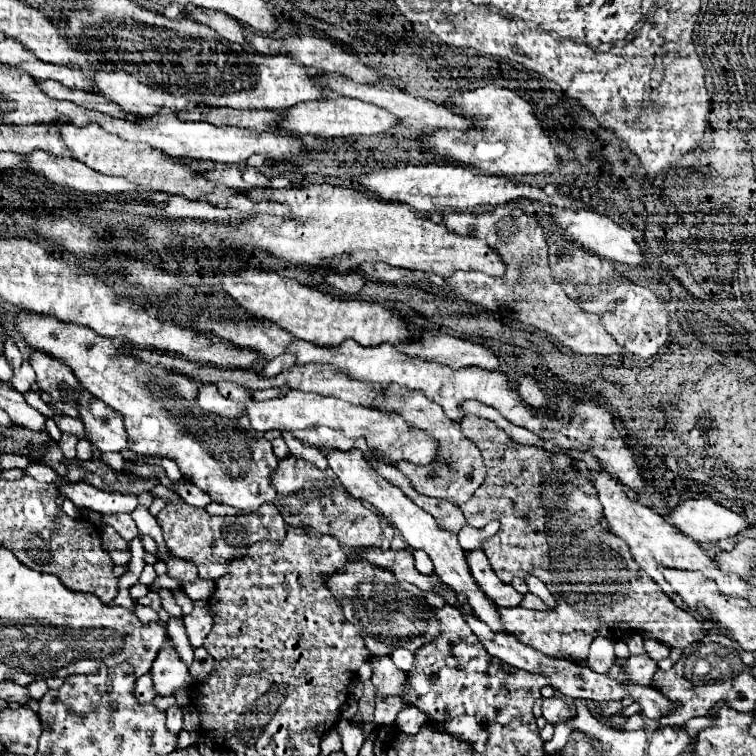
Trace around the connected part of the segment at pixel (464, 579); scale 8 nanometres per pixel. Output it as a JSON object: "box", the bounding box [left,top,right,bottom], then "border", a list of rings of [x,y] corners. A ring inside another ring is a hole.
{"box":[328,449,502,631],"border":[[[330,449],[328,453],[328,467],[338,475],[338,479],[342,481],[342,485],[346,487],[348,495],[360,499],[360,501],[366,501],[370,503],[384,519],[388,519],[390,525],[394,525],[404,541],[410,545],[410,549],[422,549],[426,551],[426,555],[432,559],[434,563],[434,573],[442,579],[442,583],[450,585],[456,593],[466,593],[468,597],[468,603],[470,607],[474,609],[474,613],[494,631],[500,631],[502,629],[502,623],[500,623],[500,617],[496,613],[496,603],[492,599],[486,597],[486,593],[482,593],[482,589],[476,585],[472,573],[468,571],[468,565],[466,565],[466,557],[464,557],[464,549],[458,545],[458,539],[456,535],[452,535],[452,531],[446,531],[442,529],[436,519],[422,511],[418,505],[414,505],[398,487],[386,483],[380,475],[376,475],[368,463],[364,461],[362,457],[362,451],[358,449],[350,449],[350,451],[338,451],[338,449]]]}

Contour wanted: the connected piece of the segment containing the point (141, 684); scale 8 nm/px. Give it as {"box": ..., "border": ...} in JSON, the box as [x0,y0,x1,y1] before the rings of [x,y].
{"box":[136,673,154,703],"border":[[[146,673],[144,677],[138,679],[136,683],[136,699],[140,703],[150,703],[154,699],[154,685],[152,685],[152,679],[150,679],[150,673]]]}

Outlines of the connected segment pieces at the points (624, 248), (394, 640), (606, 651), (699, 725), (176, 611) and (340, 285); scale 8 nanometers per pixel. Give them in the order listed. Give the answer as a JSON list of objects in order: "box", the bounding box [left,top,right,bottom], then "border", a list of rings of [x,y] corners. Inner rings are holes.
[{"box":[552,207,646,269],"border":[[[554,207],[554,217],[552,217],[552,219],[558,223],[558,227],[564,229],[562,233],[564,233],[568,239],[576,241],[576,243],[582,245],[584,249],[594,251],[594,253],[598,253],[598,255],[604,257],[604,259],[618,261],[618,263],[622,263],[622,265],[628,265],[628,267],[632,267],[632,269],[638,269],[638,267],[640,267],[640,269],[646,269],[644,253],[642,253],[638,241],[634,239],[634,235],[632,235],[628,229],[616,225],[616,223],[614,223],[612,219],[608,219],[606,215],[600,215],[600,213],[592,211],[592,209],[570,211],[570,209],[556,209],[556,207]]]},{"box":[326,561,440,655],"border":[[[348,561],[342,573],[326,579],[326,587],[338,595],[338,603],[342,603],[346,619],[358,627],[372,655],[390,655],[390,651],[400,647],[400,641],[414,637],[418,637],[420,647],[438,635],[440,625],[432,613],[432,607],[422,597],[412,593],[414,587],[410,587],[410,583],[398,583],[396,577],[386,569],[372,567],[366,561]],[[398,591],[408,591],[408,603],[404,599],[406,595],[398,595]]]},{"box":[588,637,614,673],"border":[[[596,637],[590,645],[590,653],[588,653],[588,663],[590,669],[596,673],[608,673],[610,667],[614,665],[614,643],[612,639],[604,639],[604,637]]]},{"box":[682,717,708,735],"border":[[[708,717],[706,719],[690,719],[690,723],[686,723],[686,725],[682,725],[682,729],[686,729],[686,733],[688,735],[698,735],[704,727],[708,727]]]},{"box":[158,589,182,617],"border":[[[160,589],[158,595],[160,595],[160,599],[162,599],[162,607],[170,613],[170,617],[182,617],[182,609],[176,605],[176,601],[174,601],[174,597],[172,597],[172,591]]]},{"box":[324,273,364,295],"border":[[[330,273],[324,277],[324,281],[336,289],[340,289],[342,293],[346,295],[356,295],[362,285],[364,285],[364,279],[358,275],[358,273],[348,273],[348,275],[340,275],[340,273]]]}]

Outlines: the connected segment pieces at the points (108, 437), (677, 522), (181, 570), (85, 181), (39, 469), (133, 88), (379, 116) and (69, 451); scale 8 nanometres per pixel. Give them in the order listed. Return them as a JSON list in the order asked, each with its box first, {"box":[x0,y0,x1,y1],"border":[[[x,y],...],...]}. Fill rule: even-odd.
[{"box":[76,399,126,453],"border":[[[94,399],[88,407],[76,405],[80,421],[84,423],[86,437],[104,453],[104,451],[124,451],[126,449],[126,431],[120,415],[114,415],[110,407]]]},{"box":[668,499,748,543],"border":[[[688,499],[672,509],[668,523],[672,523],[686,537],[696,543],[718,543],[748,529],[746,517],[718,505],[712,499]]]},{"box":[162,555,198,583],"border":[[[166,555],[162,559],[168,565],[168,575],[174,577],[174,579],[180,579],[180,581],[186,583],[186,581],[194,581],[198,577],[194,563],[190,563],[188,559],[178,559],[178,557],[172,557],[172,555]]]},{"box":[28,151,134,195],"border":[[[32,151],[28,155],[28,163],[34,173],[46,177],[48,181],[76,189],[76,191],[84,191],[84,193],[118,195],[118,193],[128,193],[134,189],[122,177],[102,175],[102,173],[86,167],[78,159],[54,157],[46,151]]]},{"box":[26,463,68,486],"border":[[[36,463],[36,465],[30,465],[30,467],[26,469],[26,475],[38,479],[38,482],[54,483],[58,486],[61,486],[68,481],[56,473],[52,467],[48,467],[48,465],[38,465],[38,463]]]},{"box":[94,71,200,117],"border":[[[96,71],[94,83],[106,99],[118,103],[124,111],[142,117],[156,115],[164,107],[172,111],[192,111],[200,107],[200,103],[188,101],[184,97],[174,97],[160,89],[152,89],[124,71]]]},{"box":[280,97,400,137],"border":[[[334,97],[334,99],[324,99],[324,101],[312,101],[312,103],[300,103],[296,107],[290,107],[284,111],[284,119],[280,127],[286,131],[294,131],[300,135],[318,135],[318,137],[358,137],[358,135],[380,135],[386,133],[388,129],[396,127],[400,121],[390,115],[388,111],[364,103],[360,99],[350,99],[350,97]]]},{"box":[58,433,80,459],"border":[[[62,433],[62,439],[58,441],[58,445],[60,445],[60,449],[62,449],[62,453],[68,457],[68,459],[74,459],[76,457],[76,443],[78,443],[80,439],[76,437],[76,435],[72,435],[72,433]]]}]

